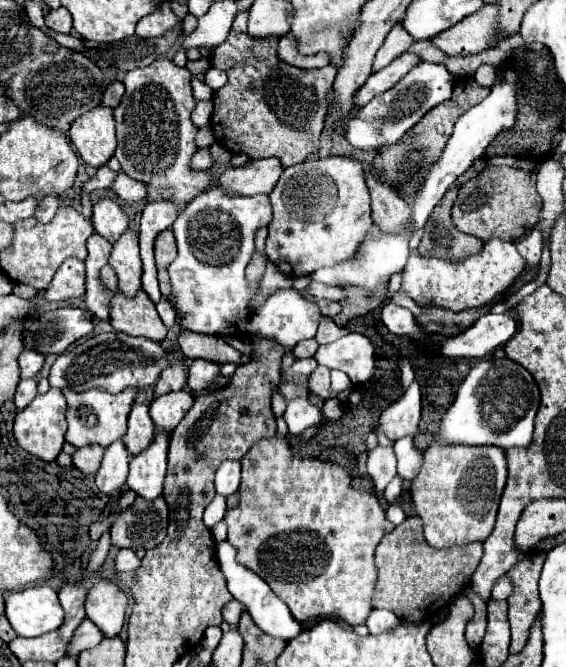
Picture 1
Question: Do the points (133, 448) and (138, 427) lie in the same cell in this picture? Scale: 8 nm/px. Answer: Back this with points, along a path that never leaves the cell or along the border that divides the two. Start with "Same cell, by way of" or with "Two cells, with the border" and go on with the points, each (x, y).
Same cell, by way of (131, 436)

